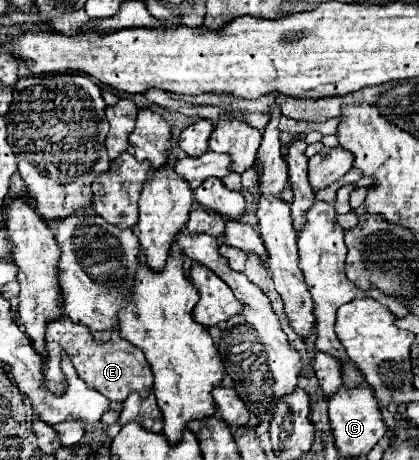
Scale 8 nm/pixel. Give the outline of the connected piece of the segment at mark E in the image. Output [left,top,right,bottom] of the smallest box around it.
[46,301,152,401]

